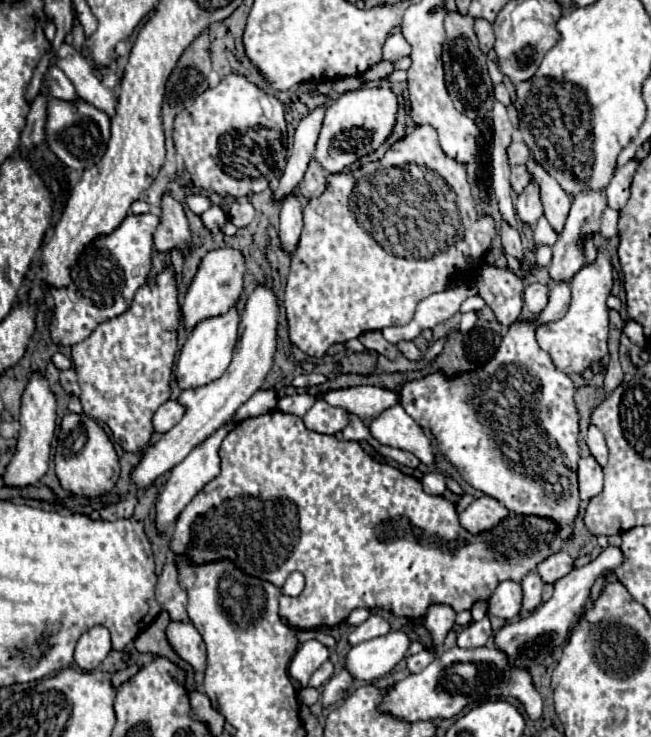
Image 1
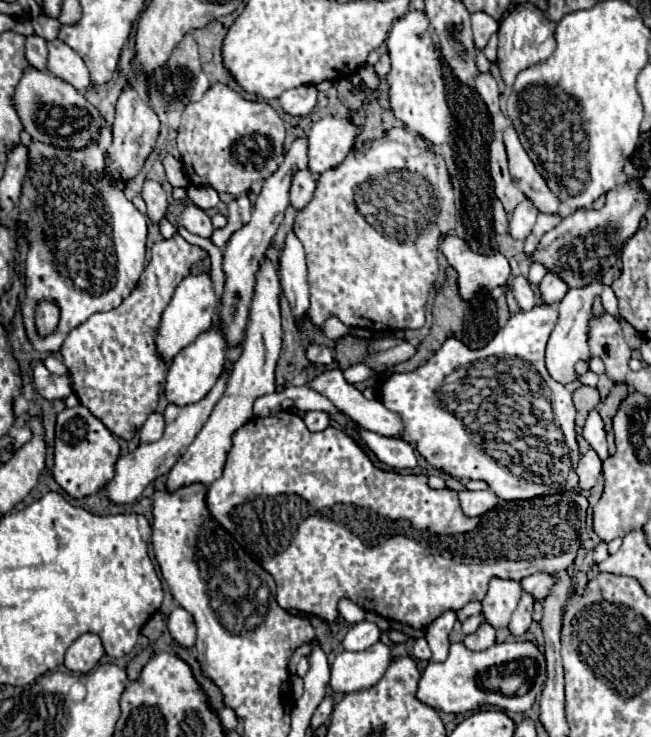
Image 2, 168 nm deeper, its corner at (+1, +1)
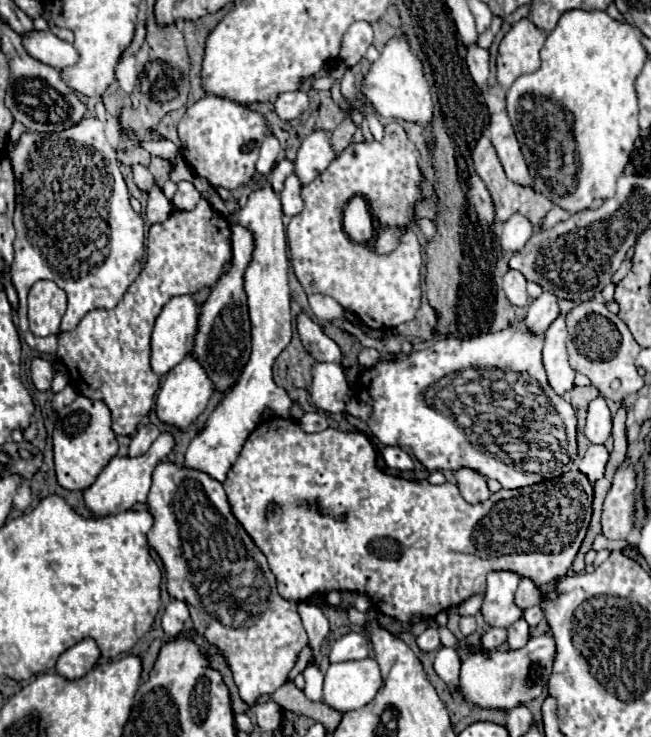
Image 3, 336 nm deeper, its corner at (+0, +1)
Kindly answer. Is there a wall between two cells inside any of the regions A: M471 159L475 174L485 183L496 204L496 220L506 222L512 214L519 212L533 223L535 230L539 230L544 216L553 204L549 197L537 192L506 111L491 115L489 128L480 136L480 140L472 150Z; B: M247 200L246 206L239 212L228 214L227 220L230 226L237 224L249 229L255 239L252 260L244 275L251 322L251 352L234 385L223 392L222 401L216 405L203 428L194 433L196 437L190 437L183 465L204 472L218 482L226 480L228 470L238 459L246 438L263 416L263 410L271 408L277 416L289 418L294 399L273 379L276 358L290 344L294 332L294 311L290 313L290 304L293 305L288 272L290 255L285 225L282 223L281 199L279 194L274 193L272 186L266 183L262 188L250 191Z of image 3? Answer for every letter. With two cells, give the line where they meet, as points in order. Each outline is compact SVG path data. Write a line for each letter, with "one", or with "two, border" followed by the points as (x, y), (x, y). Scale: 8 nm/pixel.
A: two, border (487, 132), (504, 173), (516, 184), (535, 190)
B: one

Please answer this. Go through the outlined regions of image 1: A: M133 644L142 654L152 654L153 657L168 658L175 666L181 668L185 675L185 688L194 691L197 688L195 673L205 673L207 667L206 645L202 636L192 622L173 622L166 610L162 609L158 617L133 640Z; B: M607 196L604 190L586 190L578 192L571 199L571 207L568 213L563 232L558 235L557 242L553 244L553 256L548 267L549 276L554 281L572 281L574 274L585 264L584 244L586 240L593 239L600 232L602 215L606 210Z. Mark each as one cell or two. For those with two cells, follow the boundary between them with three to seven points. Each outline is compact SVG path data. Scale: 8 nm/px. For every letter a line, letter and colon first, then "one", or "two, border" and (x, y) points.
A: two, border (171, 621), (165, 629), (167, 641), (195, 672)
B: one

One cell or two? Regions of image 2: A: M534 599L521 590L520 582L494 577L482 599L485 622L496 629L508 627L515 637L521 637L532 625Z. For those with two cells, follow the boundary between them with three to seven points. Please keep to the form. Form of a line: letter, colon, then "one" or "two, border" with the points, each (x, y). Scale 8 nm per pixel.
A: two, border (524, 592), (512, 611), (508, 626)

